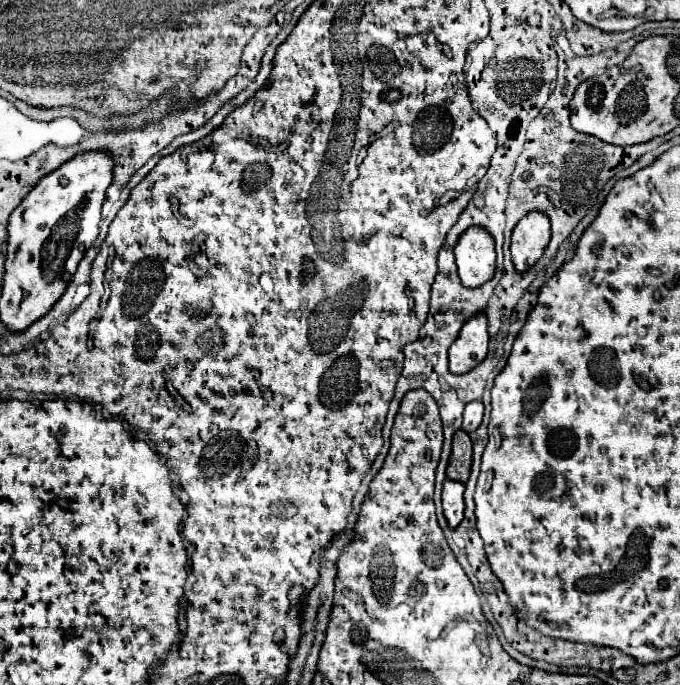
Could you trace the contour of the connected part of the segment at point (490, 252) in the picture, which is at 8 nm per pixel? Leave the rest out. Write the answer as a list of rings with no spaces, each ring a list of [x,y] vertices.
[[[471,227],[455,245],[455,259],[461,283],[479,287],[493,277],[495,271],[495,239],[483,227]]]

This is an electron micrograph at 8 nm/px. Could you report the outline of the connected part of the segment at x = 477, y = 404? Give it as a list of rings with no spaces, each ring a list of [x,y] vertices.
[[[471,401],[467,403],[467,409],[463,413],[463,431],[471,433],[481,425],[483,419],[483,403],[481,401]]]

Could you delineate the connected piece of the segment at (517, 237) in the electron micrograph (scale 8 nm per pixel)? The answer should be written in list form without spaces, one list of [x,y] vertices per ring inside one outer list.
[[[529,211],[519,225],[515,225],[511,235],[511,255],[517,271],[527,271],[543,255],[547,241],[551,237],[551,223],[547,215],[539,211]]]

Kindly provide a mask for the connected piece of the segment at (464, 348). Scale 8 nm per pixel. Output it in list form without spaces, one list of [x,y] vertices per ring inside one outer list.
[[[485,313],[469,317],[463,323],[459,337],[449,347],[449,371],[451,373],[457,373],[457,375],[467,373],[485,359],[487,343],[489,343],[487,327],[489,325],[487,325]]]

